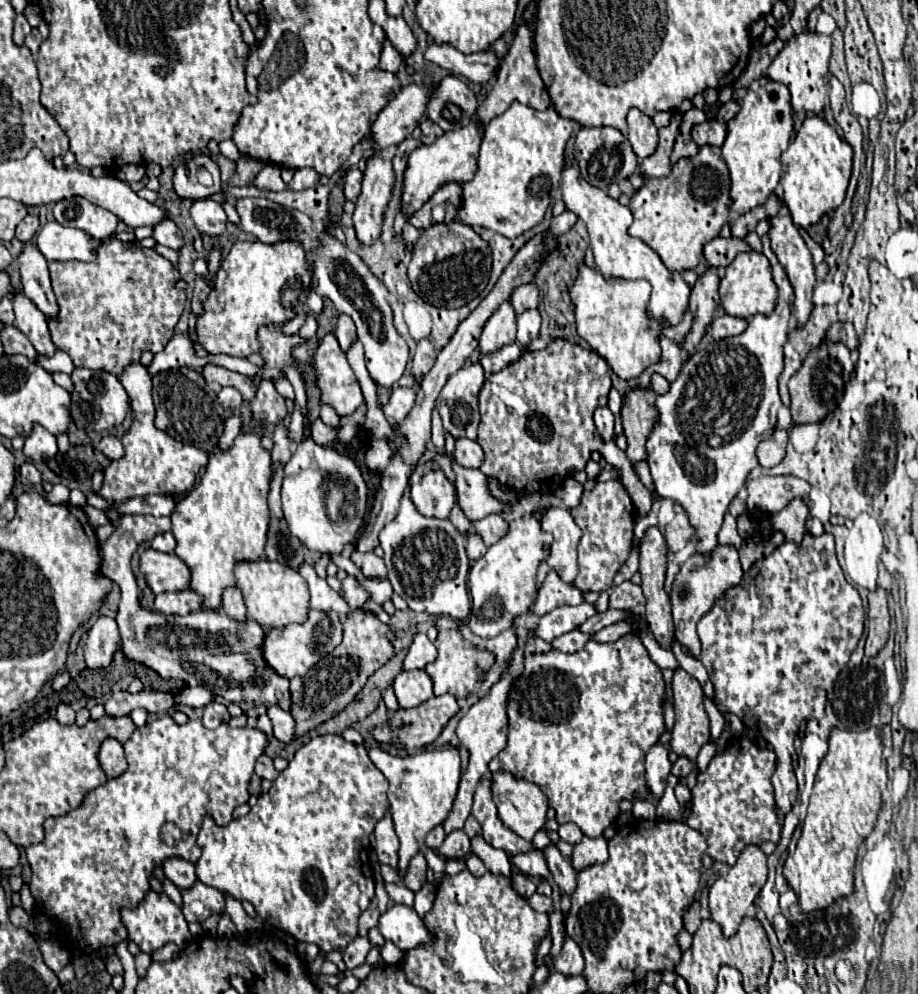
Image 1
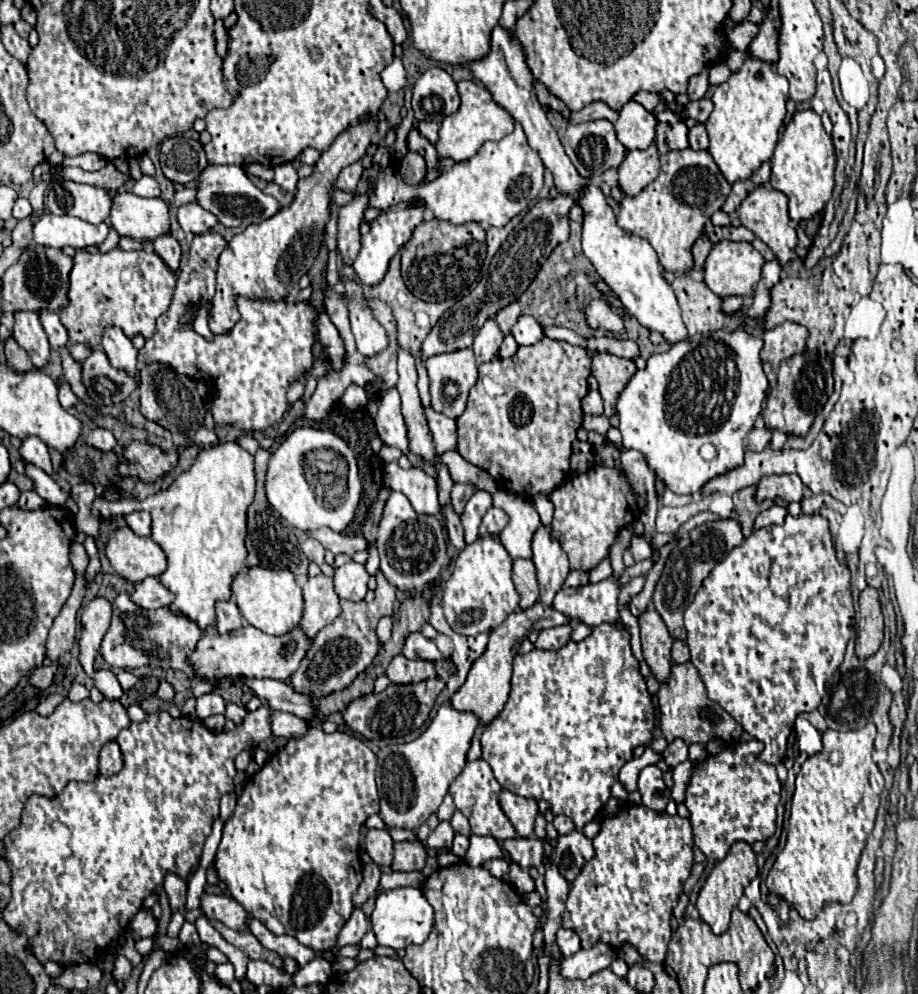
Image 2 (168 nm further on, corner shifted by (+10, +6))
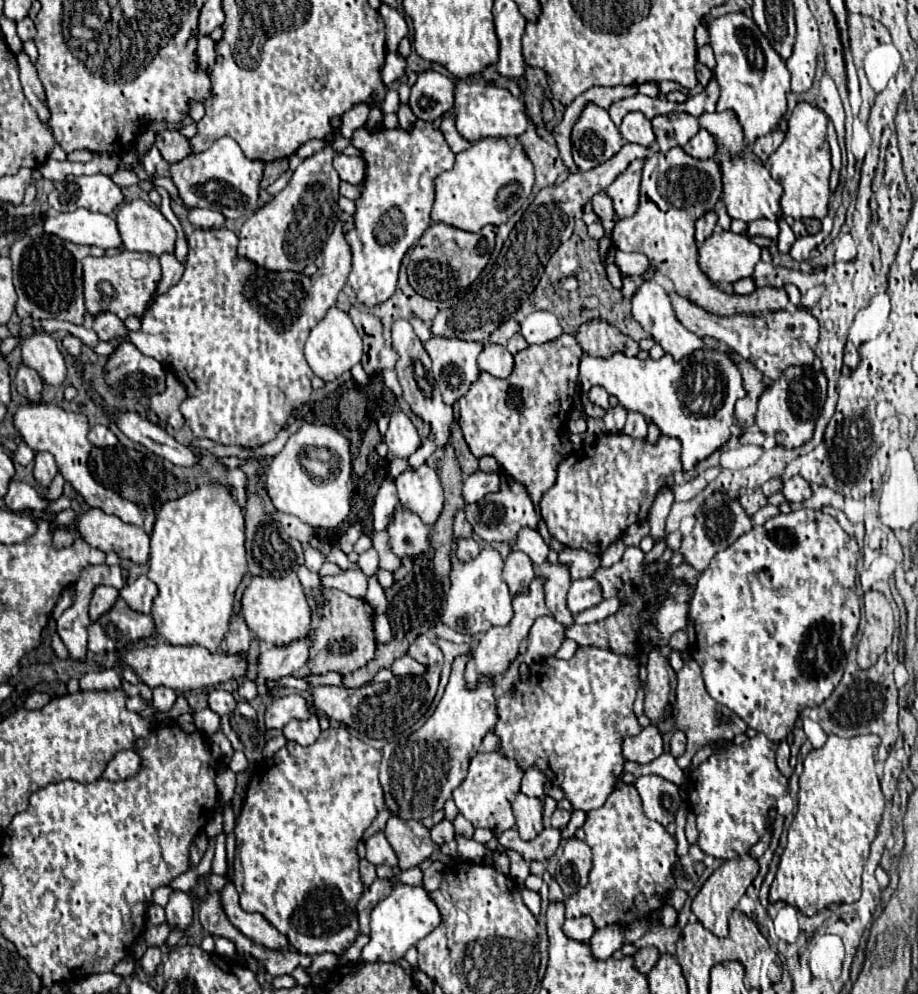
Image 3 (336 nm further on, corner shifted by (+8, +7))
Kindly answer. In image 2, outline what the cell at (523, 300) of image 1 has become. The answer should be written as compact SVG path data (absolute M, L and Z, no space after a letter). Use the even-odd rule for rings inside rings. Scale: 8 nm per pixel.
M513 302L513 304L509 304L507 308L503 308L499 314L497 314L497 324L499 324L499 328L501 328L501 332L503 334L509 334L511 332L511 328L513 328L513 324L519 320L519 316L521 316L523 312L521 312L521 304L519 302Z

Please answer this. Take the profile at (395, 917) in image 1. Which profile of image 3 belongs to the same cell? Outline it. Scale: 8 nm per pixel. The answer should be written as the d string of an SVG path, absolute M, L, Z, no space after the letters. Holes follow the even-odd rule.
M397 885L393 891L377 903L371 913L371 941L363 947L359 961L375 963L375 961L395 961L403 957L409 947L413 947L419 939L429 935L441 921L439 909L429 899L427 891L421 885Z

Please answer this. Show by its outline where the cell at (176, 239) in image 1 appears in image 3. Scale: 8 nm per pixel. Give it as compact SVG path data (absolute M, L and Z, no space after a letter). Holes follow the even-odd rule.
M163 253L163 255L159 257L159 261L161 261L163 277L161 277L161 283L159 283L155 295L159 295L159 293L167 291L169 287L173 287L173 285L181 279L181 275L183 275L183 271L185 271L185 267L179 263L179 259L177 259L173 253Z

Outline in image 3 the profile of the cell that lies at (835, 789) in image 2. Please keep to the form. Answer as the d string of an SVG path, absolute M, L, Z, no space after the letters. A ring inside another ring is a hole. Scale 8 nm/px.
M829 735L823 747L813 749L805 757L805 769L799 777L799 809L789 827L787 845L769 889L771 903L785 901L797 907L803 915L813 917L833 903L853 903L861 897L863 865L869 857L869 847L877 835L885 807L885 797L875 771L875 751L879 743L881 739L877 735L857 735L851 739Z

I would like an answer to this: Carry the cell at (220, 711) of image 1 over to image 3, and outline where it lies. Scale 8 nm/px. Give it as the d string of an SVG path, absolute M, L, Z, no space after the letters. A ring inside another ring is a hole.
M213 689L209 691L209 709L215 711L217 715L227 715L235 709L235 699L231 693L223 689Z

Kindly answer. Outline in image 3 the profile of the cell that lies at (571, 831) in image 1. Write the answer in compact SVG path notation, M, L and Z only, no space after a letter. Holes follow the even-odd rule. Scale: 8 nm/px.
M555 809L553 817L551 817L551 825L553 825L555 829L563 829L563 827L567 827L569 819L571 819L571 813L569 813L569 811L563 811L563 809Z

